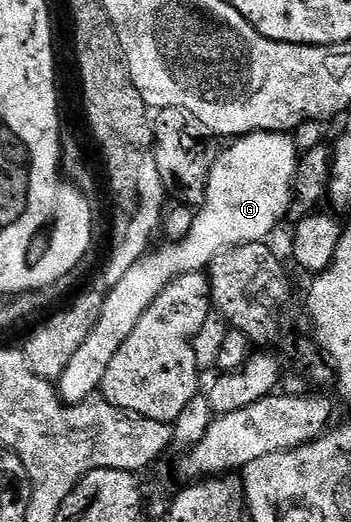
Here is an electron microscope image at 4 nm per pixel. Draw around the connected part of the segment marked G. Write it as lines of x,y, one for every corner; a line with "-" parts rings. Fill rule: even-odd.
251,132
248,136
235,139
231,143
234,145
223,156
221,153
215,159
208,178
206,197
194,212
194,221
188,234
177,242
167,243
167,248
162,248
159,252
153,251
151,254
145,255
128,270
128,274
124,275
120,282
105,293
100,318
96,322
92,334
88,334
84,346
80,346
80,350
76,350
76,354
72,354
72,362
68,362
64,374
56,382
59,397
65,403
79,404
90,399
101,389
104,374
108,370
112,358
116,358
116,350
120,350
120,346
132,334
132,330
136,330
141,316
167,286
174,283
180,276
198,274
209,269
213,260
227,248
239,248
241,244
257,244
265,241
266,235
282,219
284,221
287,219
294,191
294,175
298,173
300,159
300,152
294,149
294,144
290,139
289,135
280,132

